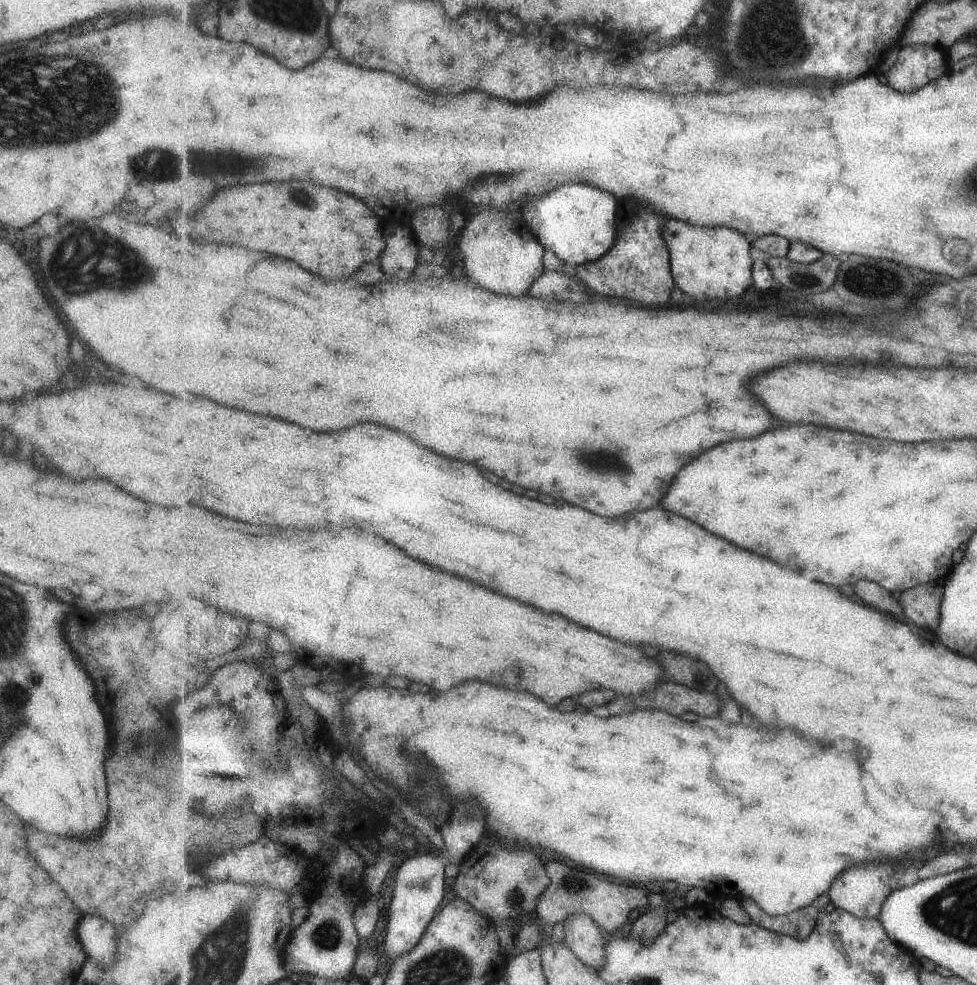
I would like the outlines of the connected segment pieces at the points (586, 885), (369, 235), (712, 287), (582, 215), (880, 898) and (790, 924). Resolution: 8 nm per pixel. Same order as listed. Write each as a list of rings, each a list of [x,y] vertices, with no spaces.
[[[549,861],[546,864],[550,878],[547,890],[539,899],[536,912],[538,921],[529,925],[523,925],[514,935],[513,950],[508,953],[508,962],[523,951],[530,951],[543,942],[538,936],[539,930],[545,924],[564,924],[571,914],[583,913],[589,915],[608,935],[621,933],[621,926],[633,918],[636,914],[648,909],[649,892],[642,886],[633,884],[613,884],[607,880],[597,878],[597,874],[571,868],[562,861]]]
[[[299,180],[277,182],[277,184],[237,186],[231,194],[227,192],[227,198],[215,196],[193,220],[189,220],[189,216],[187,220],[181,220],[181,216],[175,216],[171,222],[173,222],[175,234],[181,234],[181,236],[189,234],[195,240],[203,240],[203,242],[239,244],[249,250],[263,250],[277,256],[285,256],[299,262],[303,268],[311,270],[313,274],[323,274],[323,278],[329,278],[329,280],[351,276],[365,262],[381,258],[387,246],[383,221],[365,202],[341,190],[325,188],[313,182],[299,182]]]
[[[671,219],[664,228],[677,286],[697,302],[743,296],[754,284],[752,240],[729,227],[702,227]]]
[[[571,184],[533,200],[525,210],[525,220],[544,247],[551,250],[569,269],[598,261],[618,241],[620,200],[593,186]]]
[[[875,862],[853,866],[851,870],[845,870],[843,874],[839,874],[839,880],[833,882],[833,888],[829,889],[828,894],[833,904],[839,909],[858,917],[877,918],[907,868],[909,864],[875,864]]]
[[[751,898],[743,900],[743,908],[751,914],[751,918],[759,926],[780,935],[789,934],[793,938],[805,939],[814,932],[822,912],[817,910],[817,906],[809,905],[788,915],[770,915]]]

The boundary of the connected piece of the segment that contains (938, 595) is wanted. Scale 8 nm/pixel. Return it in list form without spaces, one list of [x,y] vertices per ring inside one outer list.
[[[942,581],[925,583],[904,591],[899,602],[906,616],[923,630],[936,633],[942,615],[944,585]]]

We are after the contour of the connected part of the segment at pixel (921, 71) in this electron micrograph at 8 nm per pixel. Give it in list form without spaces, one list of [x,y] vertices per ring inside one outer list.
[[[915,43],[899,47],[897,62],[886,76],[895,90],[912,93],[947,72],[950,68],[946,50]]]

